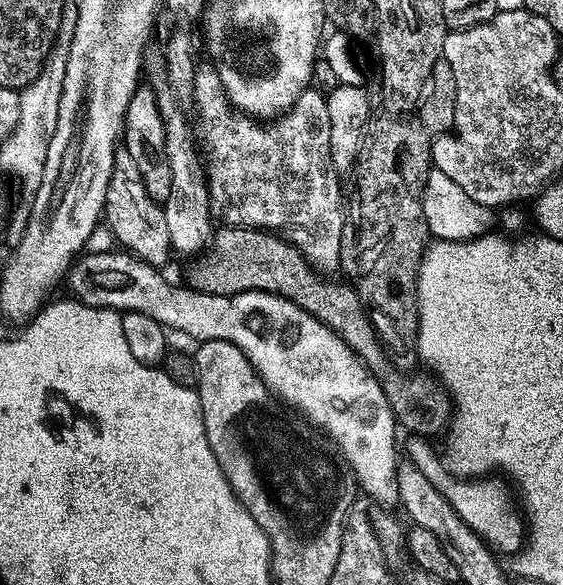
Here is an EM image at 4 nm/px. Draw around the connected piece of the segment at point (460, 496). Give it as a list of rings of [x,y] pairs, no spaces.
[[[411,436],[408,439],[406,461],[421,468],[429,484],[433,484],[433,488],[437,488],[437,492],[449,500],[453,512],[461,516],[461,520],[476,537],[496,553],[518,553],[525,542],[525,518],[508,486],[499,478],[489,478],[491,476],[456,476],[445,465],[444,459],[435,455],[426,437]]]

